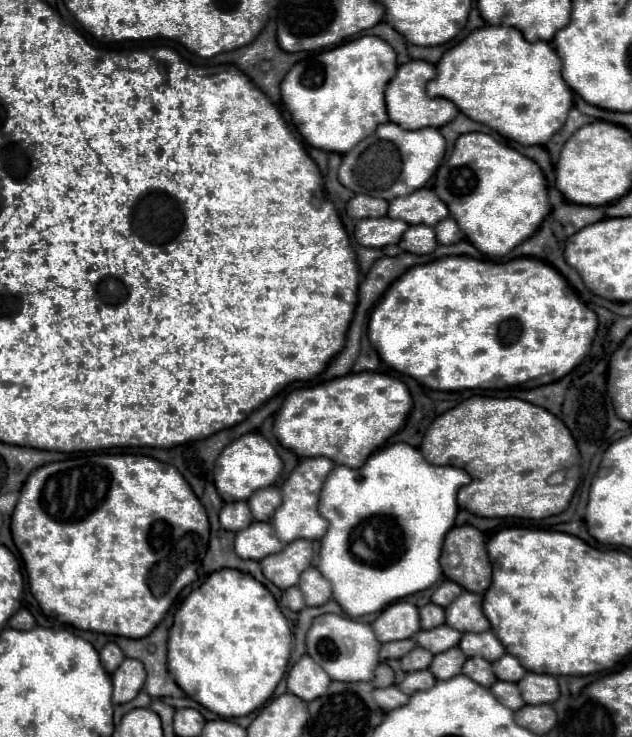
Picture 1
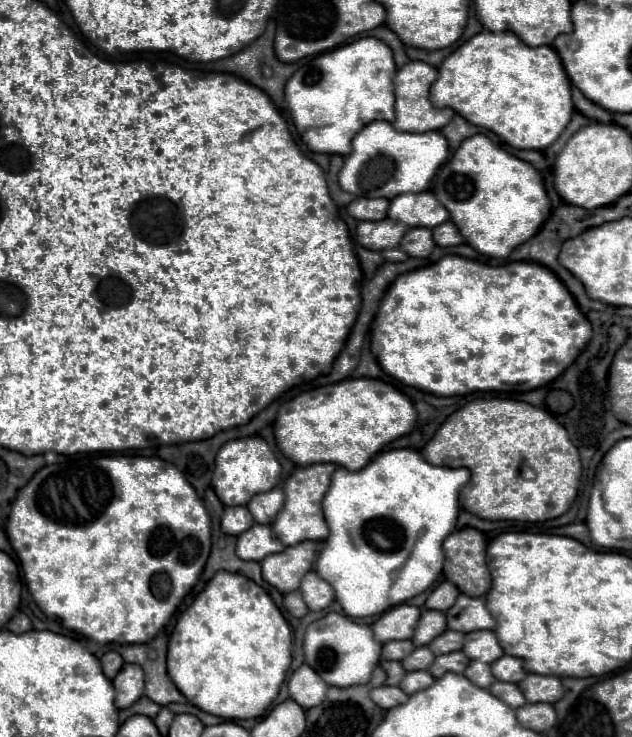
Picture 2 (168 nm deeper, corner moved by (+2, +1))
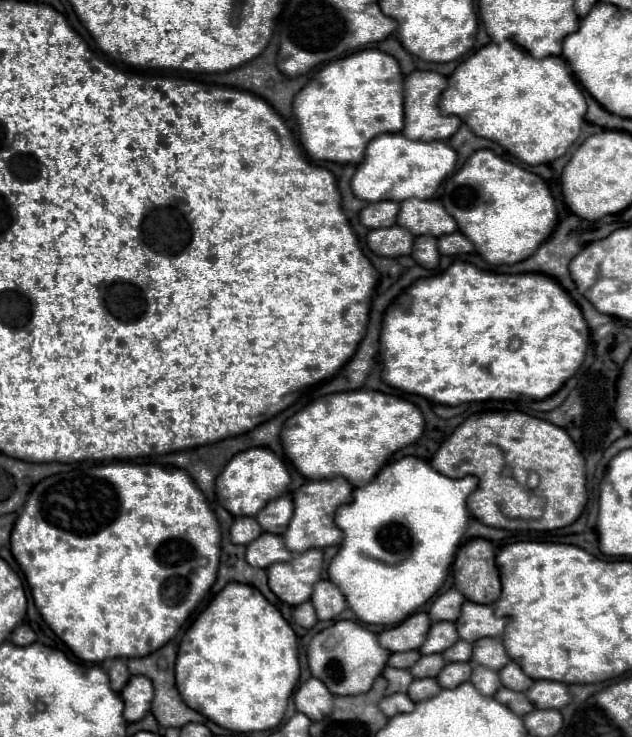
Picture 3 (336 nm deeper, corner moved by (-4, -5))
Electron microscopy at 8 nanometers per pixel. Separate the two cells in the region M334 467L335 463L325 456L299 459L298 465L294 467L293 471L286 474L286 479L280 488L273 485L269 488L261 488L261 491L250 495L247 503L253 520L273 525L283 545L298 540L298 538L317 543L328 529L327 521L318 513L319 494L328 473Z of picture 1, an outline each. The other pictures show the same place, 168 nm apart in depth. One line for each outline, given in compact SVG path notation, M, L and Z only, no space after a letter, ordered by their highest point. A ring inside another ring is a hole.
M325 456L301 458L293 471L286 474L286 479L280 487L282 503L269 522L269 524L273 525L283 545L298 540L298 538L317 543L326 534L328 523L318 513L318 501L321 488L326 481L328 473L334 467L335 463Z
M276 485L261 488L261 491L256 491L250 495L247 503L253 520L269 523L282 503L281 489Z

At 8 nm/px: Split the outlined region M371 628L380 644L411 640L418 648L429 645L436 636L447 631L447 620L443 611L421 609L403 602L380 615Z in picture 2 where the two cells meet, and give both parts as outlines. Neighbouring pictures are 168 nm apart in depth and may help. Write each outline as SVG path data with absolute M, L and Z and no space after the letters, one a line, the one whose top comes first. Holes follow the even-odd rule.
M403 602L385 611L371 625L375 640L380 644L392 641L412 640L422 609Z
M422 609L411 643L414 644L415 648L427 646L444 631L447 631L445 612Z

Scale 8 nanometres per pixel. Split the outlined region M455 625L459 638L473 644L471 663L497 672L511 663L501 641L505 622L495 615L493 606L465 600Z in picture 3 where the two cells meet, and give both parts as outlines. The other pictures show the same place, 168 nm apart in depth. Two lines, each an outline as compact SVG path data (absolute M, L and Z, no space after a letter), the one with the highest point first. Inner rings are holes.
M465 600L461 614L455 621L459 638L474 644L478 639L501 638L505 628L504 619L494 613L493 606Z
M501 638L478 639L473 644L471 663L484 665L493 671L500 672L500 669L511 663L508 652L502 644Z

